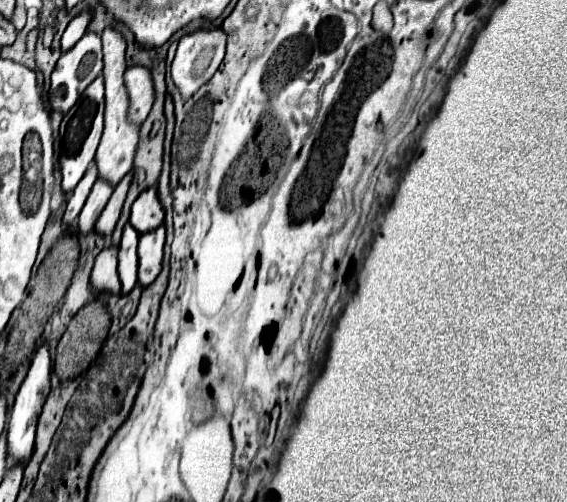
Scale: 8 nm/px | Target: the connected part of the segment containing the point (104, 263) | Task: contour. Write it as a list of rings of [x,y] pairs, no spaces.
[[[105,247],[97,259],[95,259],[95,267],[93,267],[93,275],[91,275],[91,287],[101,291],[101,293],[119,293],[121,291],[121,281],[119,281],[119,273],[117,273],[117,247]]]

